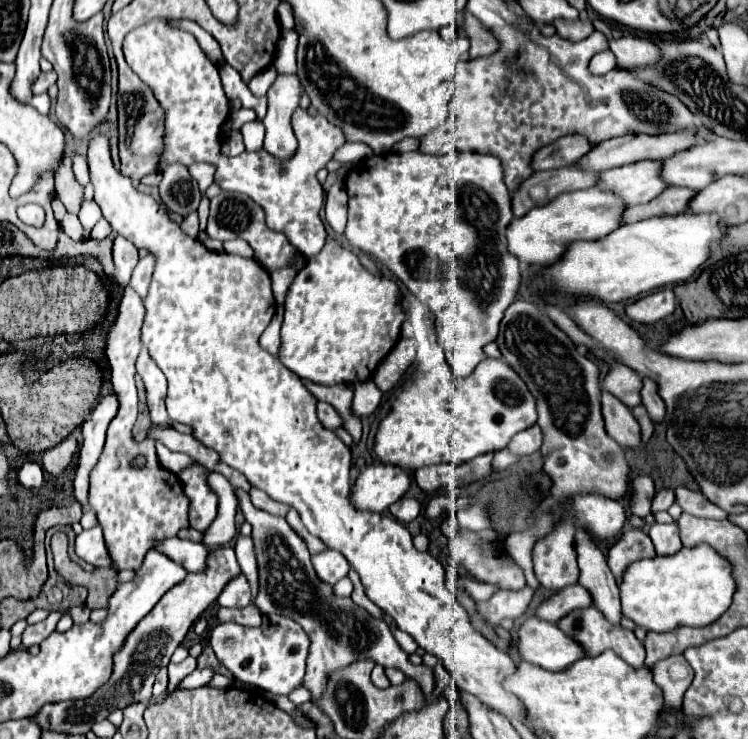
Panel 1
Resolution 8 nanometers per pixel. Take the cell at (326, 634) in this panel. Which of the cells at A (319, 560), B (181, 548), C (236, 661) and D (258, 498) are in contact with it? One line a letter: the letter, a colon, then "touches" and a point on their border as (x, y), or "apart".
A: touches (317, 574)
B: apart
C: touches (303, 631)
D: touches (262, 509)

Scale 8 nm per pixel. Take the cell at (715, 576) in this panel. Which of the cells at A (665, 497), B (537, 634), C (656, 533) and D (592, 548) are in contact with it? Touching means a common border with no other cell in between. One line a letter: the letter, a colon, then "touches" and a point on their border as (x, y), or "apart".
A: apart
B: apart
C: touches (669, 555)
D: touches (620, 599)

